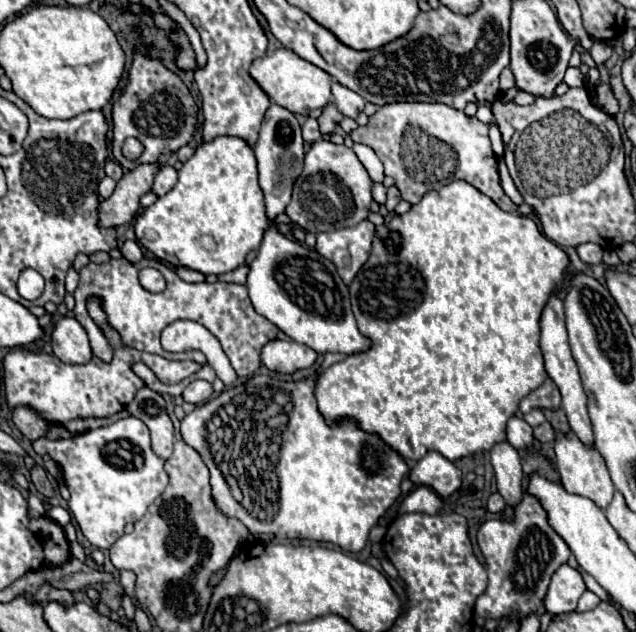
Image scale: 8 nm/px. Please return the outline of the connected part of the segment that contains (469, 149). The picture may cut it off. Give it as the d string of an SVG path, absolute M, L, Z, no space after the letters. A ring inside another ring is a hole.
M395 102L381 106L373 116L369 116L367 126L359 126L351 132L351 140L373 148L385 166L385 174L395 178L395 186L401 190L401 198L417 204L423 194L439 190L453 180L465 180L487 194L499 208L515 212L513 204L499 180L497 158L491 150L487 136L487 124L477 118L469 118L465 112L455 110L447 104L425 104L425 102ZM413 144L413 164L407 166L403 152Z

